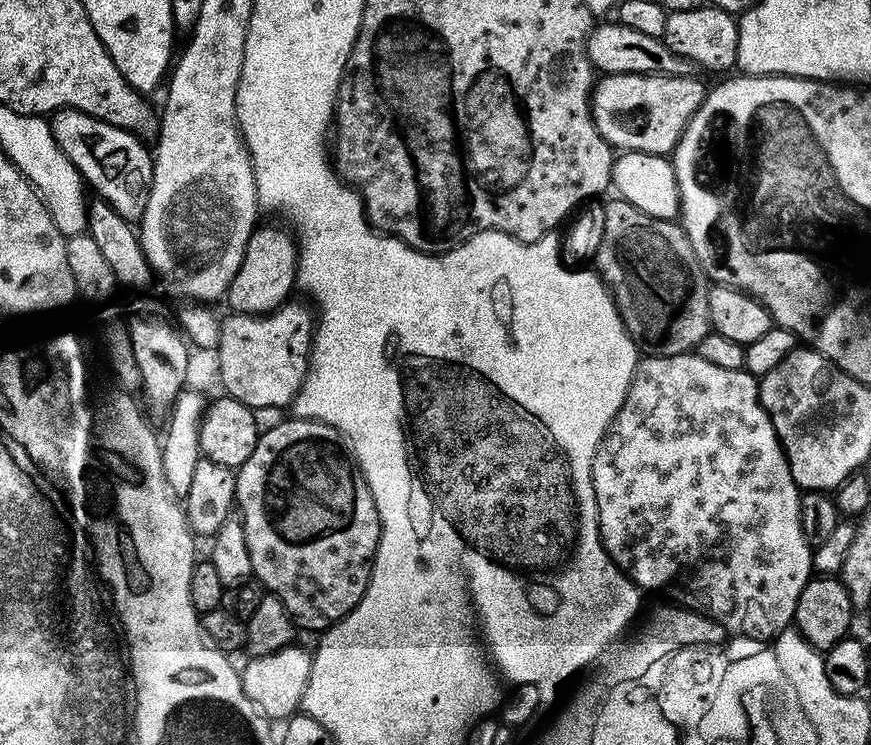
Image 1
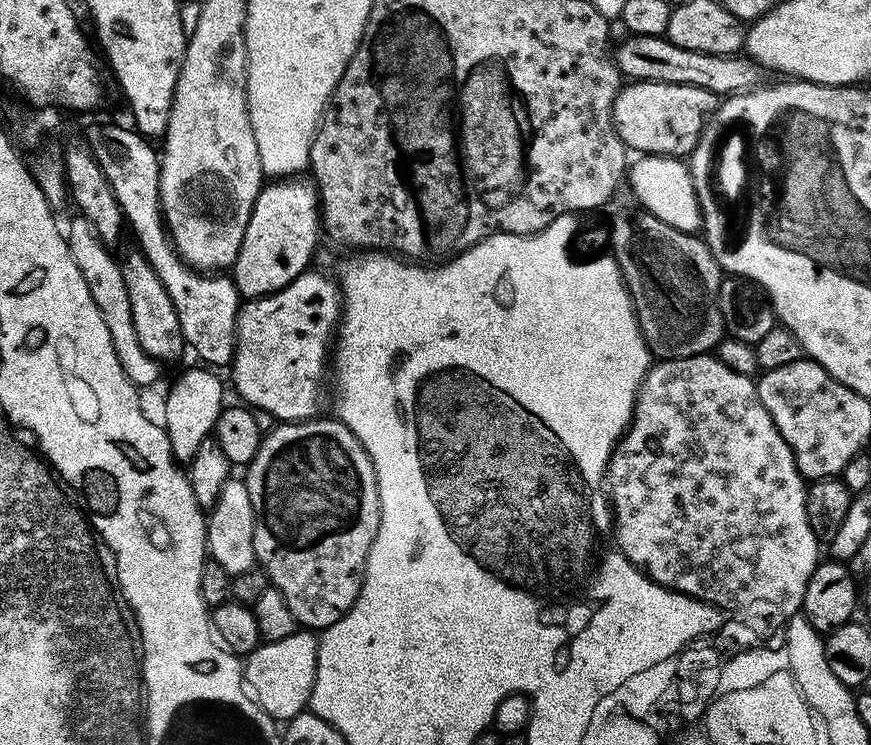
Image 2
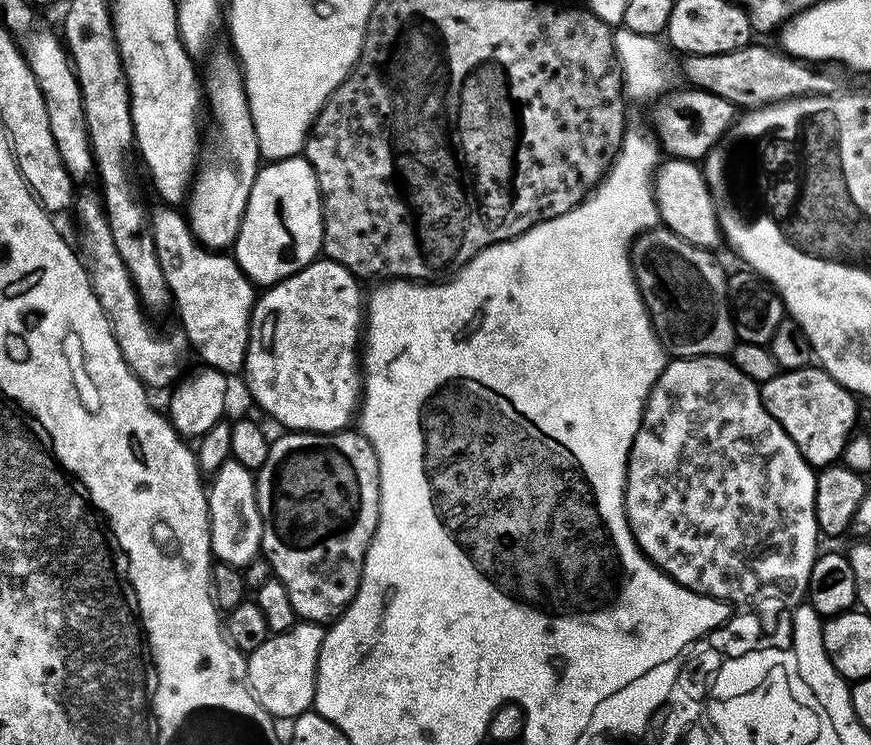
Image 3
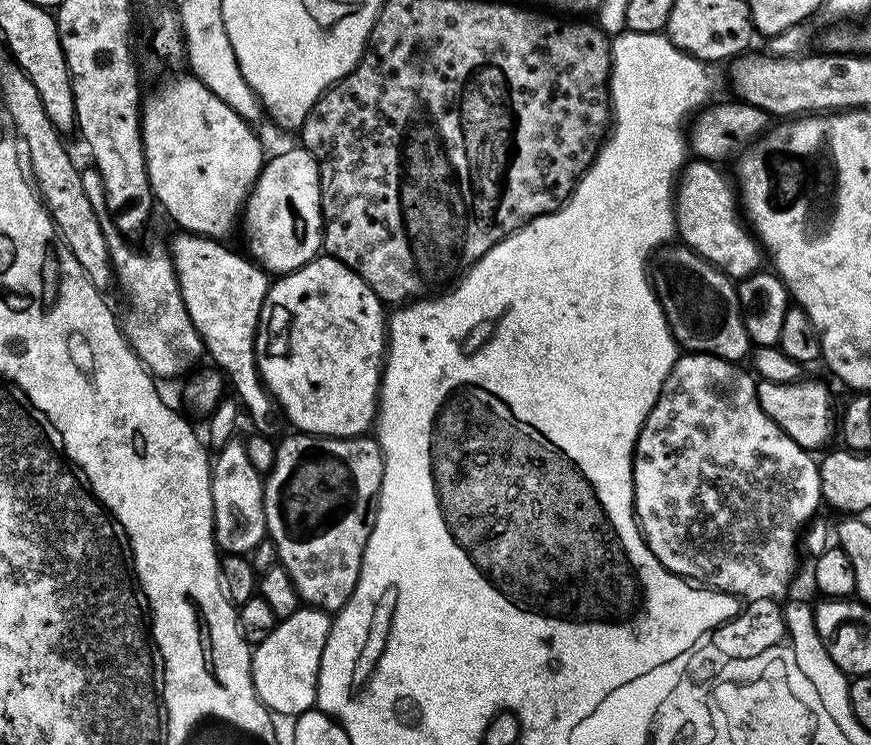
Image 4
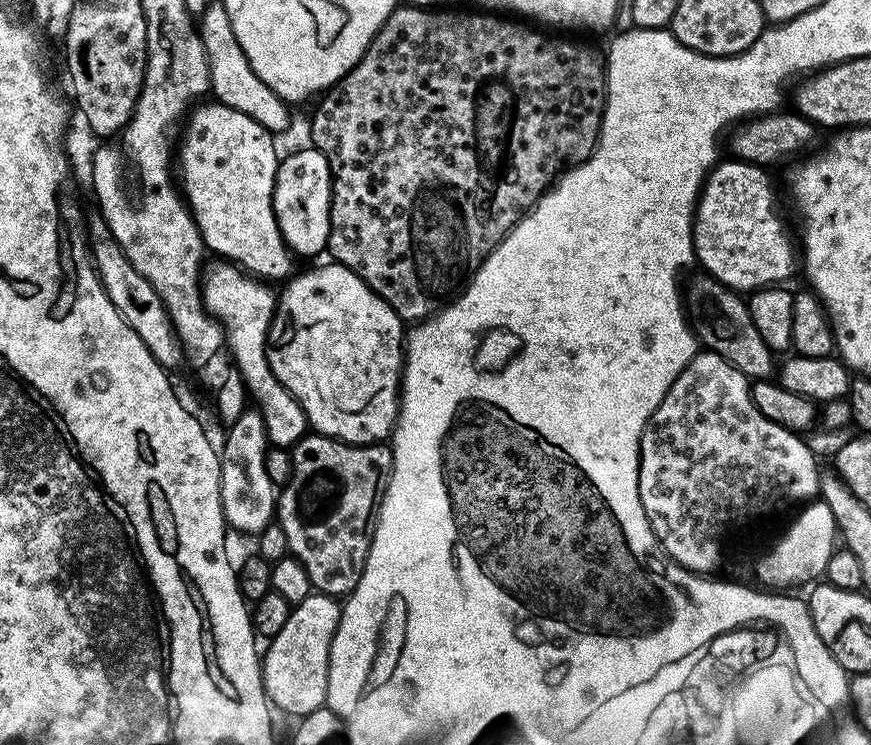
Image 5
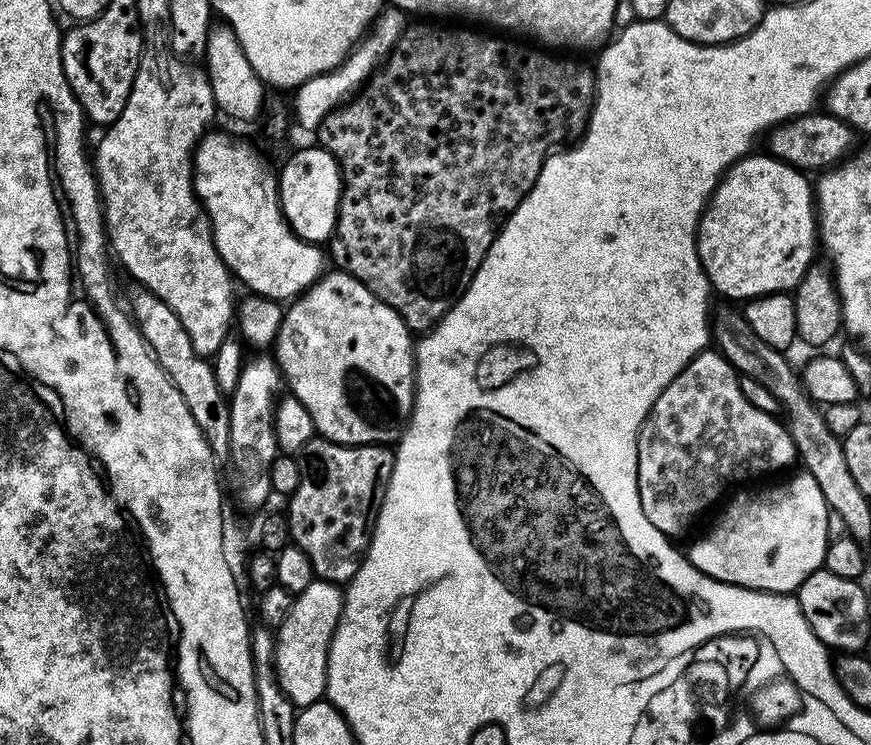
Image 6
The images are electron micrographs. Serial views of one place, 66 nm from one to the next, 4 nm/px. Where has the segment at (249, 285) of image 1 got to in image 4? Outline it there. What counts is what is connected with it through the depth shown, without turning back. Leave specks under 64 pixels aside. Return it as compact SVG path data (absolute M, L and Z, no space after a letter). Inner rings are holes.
M295 147L278 153L273 160L271 157L265 163L246 205L247 251L254 257L255 263L272 274L293 272L309 264L321 251L324 239L318 161L304 147Z

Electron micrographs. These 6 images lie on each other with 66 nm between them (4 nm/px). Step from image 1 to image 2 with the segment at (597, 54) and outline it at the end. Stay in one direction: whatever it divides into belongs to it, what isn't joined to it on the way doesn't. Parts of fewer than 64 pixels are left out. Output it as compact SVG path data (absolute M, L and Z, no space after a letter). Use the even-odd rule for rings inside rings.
M629 35L627 39L620 45L615 45L614 59L620 68L621 77L632 82L661 80L663 84L702 86L702 90L710 90L717 98L750 92L761 83L760 65L740 54L735 56L702 54L698 50L674 46L674 42L670 42L664 36Z

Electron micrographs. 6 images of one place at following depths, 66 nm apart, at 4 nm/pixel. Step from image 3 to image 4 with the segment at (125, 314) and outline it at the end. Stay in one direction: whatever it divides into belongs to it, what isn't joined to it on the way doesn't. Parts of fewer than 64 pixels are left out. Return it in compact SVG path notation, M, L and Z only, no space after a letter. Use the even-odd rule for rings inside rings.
M81 171L82 186L86 190L86 198L90 206L97 208L102 230L106 234L108 249L112 255L112 267L118 270L118 276L124 279L130 295L136 299L136 308L125 320L122 320L122 334L132 345L140 361L153 377L161 381L171 376L180 376L187 368L192 368L205 355L204 342L190 314L186 310L186 302L182 298L176 283L176 269L172 266L171 255L167 251L152 252L148 257L139 256L132 248L127 248L125 237L116 229L112 221L112 213L106 208L104 184L95 171Z

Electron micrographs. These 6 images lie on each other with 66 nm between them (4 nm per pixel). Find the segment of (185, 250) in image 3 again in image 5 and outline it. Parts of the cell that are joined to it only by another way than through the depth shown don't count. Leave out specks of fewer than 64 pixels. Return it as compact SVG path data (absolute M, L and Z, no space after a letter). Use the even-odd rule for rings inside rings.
M231 262L209 263L202 272L202 299L209 316L220 323L224 331L226 352L236 363L235 371L243 380L247 393L256 400L263 416L264 429L273 447L292 447L308 430L305 412L289 392L276 380L268 365L268 331L276 312L278 299L265 281L247 273Z

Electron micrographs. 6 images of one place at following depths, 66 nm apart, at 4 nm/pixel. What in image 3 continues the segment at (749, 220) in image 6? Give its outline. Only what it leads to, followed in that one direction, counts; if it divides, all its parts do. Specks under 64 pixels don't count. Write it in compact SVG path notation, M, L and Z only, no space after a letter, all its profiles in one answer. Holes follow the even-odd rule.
M665 159L654 177L654 191L663 227L669 228L686 242L697 244L699 248L712 250L716 243L721 243L722 235L716 221L715 204L699 163Z

